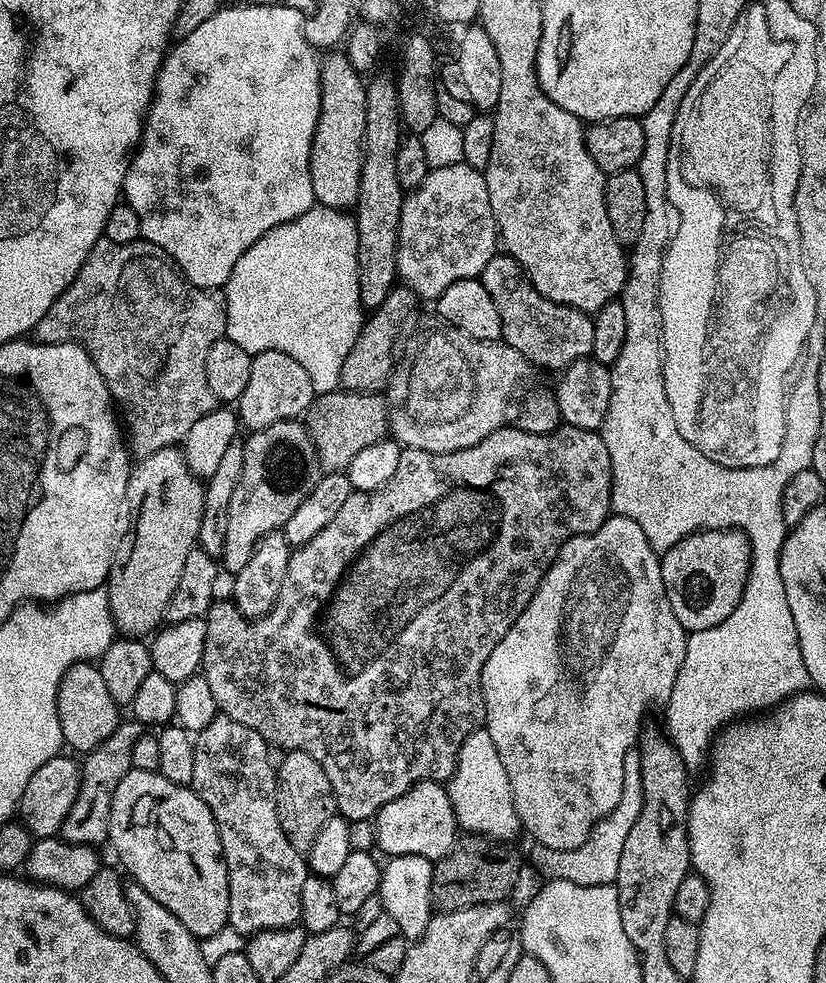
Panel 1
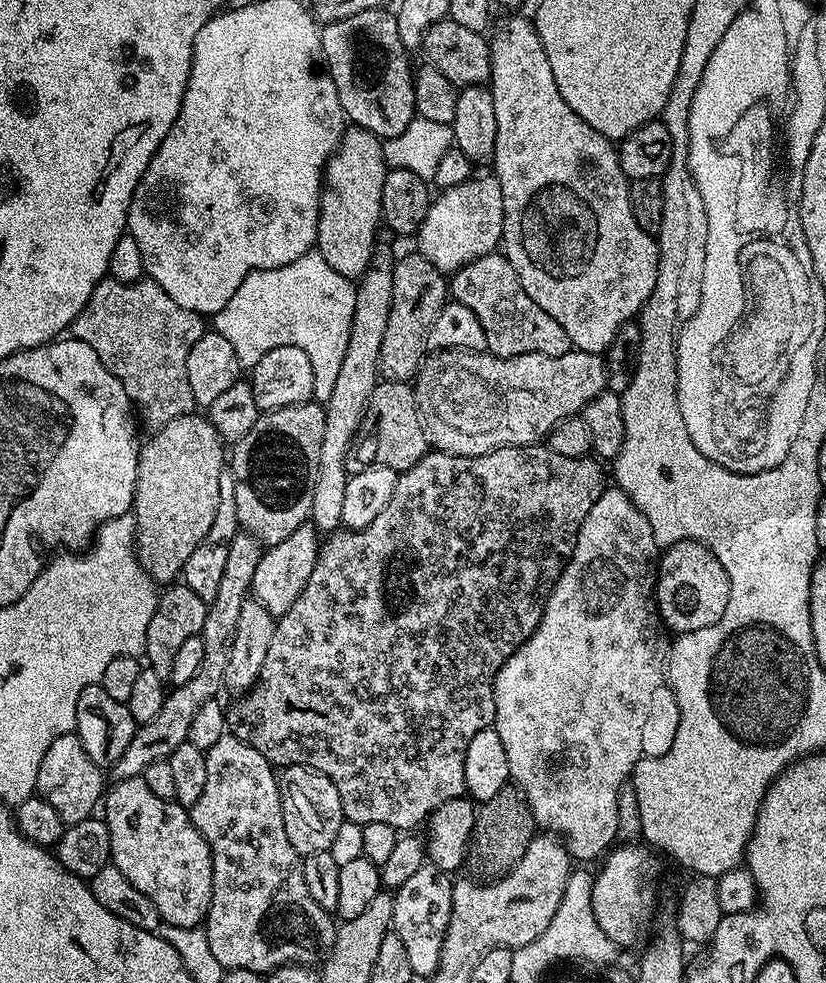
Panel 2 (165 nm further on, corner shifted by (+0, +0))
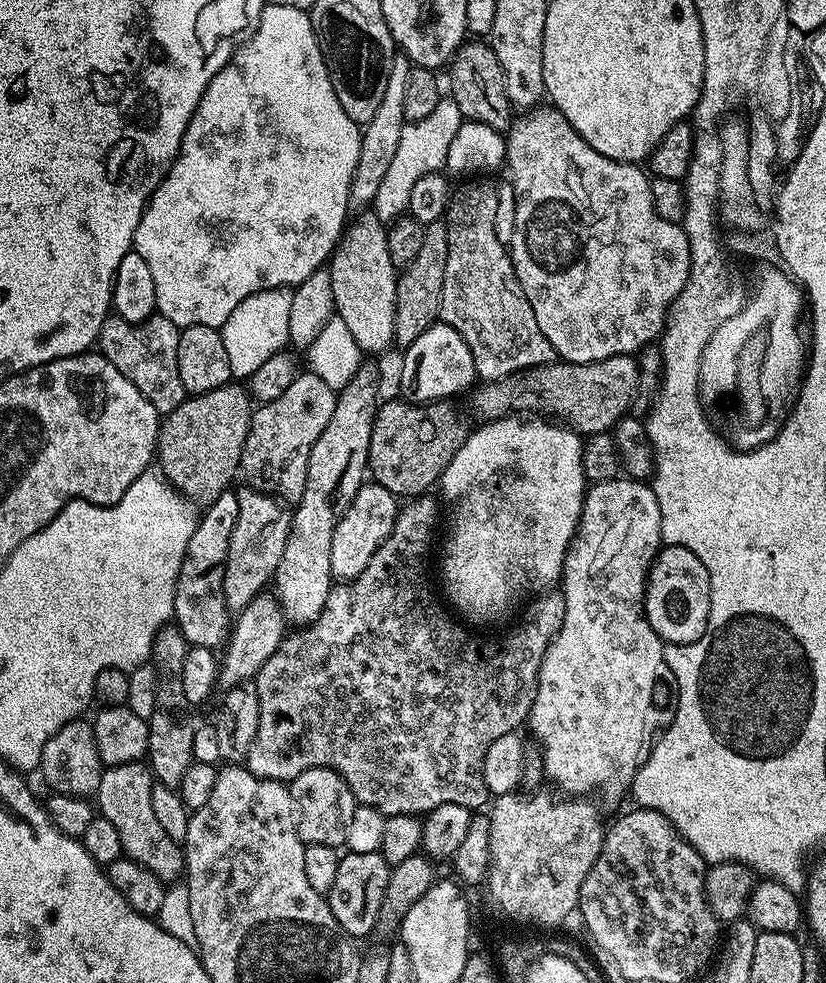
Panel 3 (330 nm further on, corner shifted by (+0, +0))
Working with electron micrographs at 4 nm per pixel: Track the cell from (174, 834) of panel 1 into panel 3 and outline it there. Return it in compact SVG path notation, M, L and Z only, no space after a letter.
M143 763L113 764L105 767L100 784L94 793L94 804L99 815L105 816L118 830L122 838L124 856L145 864L158 878L165 882L176 882L185 871L184 849L166 830L150 807L150 790L154 777Z

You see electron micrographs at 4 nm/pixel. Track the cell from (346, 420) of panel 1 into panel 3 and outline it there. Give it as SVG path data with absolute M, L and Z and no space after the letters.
M403 398L388 400L379 405L372 423L370 450L368 451L368 472L375 483L386 486L397 498L415 498L425 495L428 487L435 485L440 475L450 466L454 454L466 442L470 431L469 425L460 421L460 416L448 402L433 402L426 405L413 404Z

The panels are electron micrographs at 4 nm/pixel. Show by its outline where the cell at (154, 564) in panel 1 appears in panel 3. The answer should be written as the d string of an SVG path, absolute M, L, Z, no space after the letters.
M240 382L223 384L206 394L189 395L160 421L156 443L159 471L172 487L197 505L212 504L218 494L233 487L232 479L240 472L240 459L253 411L254 401Z

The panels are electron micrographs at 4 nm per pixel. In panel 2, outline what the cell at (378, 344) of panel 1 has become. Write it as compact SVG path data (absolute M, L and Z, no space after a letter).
M413 252L393 263L393 301L390 319L379 354L381 377L390 381L411 381L419 371L428 350L430 326L448 300L445 275L419 252Z

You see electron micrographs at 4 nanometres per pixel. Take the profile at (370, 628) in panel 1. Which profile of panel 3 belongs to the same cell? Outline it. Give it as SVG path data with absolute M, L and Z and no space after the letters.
M425 494L407 501L408 504L396 513L396 521L392 533L384 539L382 546L374 550L374 558L352 580L337 583L330 590L326 598L326 606L322 606L322 614L313 624L292 630L285 635L284 641L270 654L270 658L261 667L254 677L258 690L258 734L254 734L254 746L250 746L250 754L246 761L248 767L258 778L290 782L298 778L311 768L332 768L350 786L357 805L365 804L376 808L384 817L394 814L410 814L420 816L435 810L443 803L458 803L460 806L471 810L480 808L489 803L490 793L486 782L482 778L482 762L486 758L486 750L502 734L517 731L527 721L534 694L538 674L546 650L551 646L553 638L562 630L562 622L566 618L566 602L563 591L549 590L537 595L536 600L528 608L524 621L517 628L512 628L501 640L483 640L472 632L467 632L459 619L451 620L448 617L449 609L436 601L432 588L428 585L428 555L432 552L432 531L436 528L436 504L431 500L431 495Z

